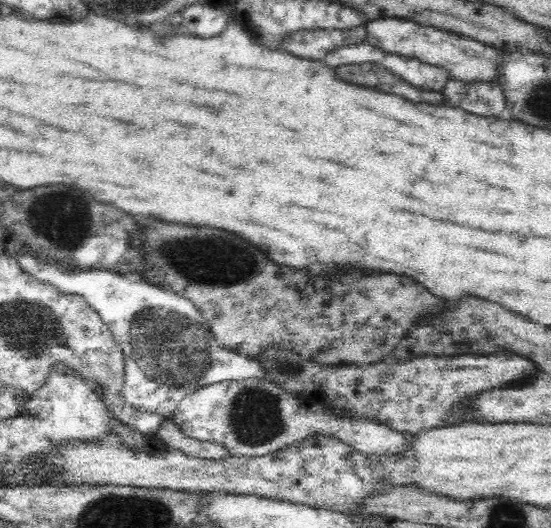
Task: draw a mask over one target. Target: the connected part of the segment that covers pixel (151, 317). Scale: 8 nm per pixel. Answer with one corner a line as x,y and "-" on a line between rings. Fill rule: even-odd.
31,253
21,263
23,270
36,280
52,284
60,292
85,298
89,307
104,321
116,343
123,347
122,399
134,408
160,413
164,418
172,417
182,399
209,384
250,378
272,381
272,376
266,373
260,362
217,345
202,311
176,291
144,284
144,280
136,280
132,272
118,274
108,269
76,272
62,263
58,266
46,259
41,264
31,257

